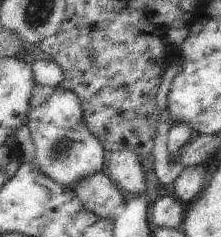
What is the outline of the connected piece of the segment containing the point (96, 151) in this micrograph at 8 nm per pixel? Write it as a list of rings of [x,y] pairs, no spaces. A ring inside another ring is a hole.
[[[59,86],[57,93],[45,105],[32,110],[26,127],[36,143],[37,154],[33,162],[64,186],[76,189],[85,178],[107,170],[106,146],[91,131],[82,99],[76,91]]]

